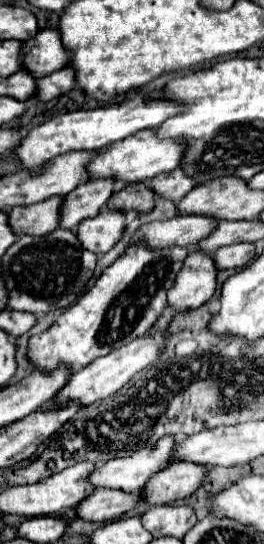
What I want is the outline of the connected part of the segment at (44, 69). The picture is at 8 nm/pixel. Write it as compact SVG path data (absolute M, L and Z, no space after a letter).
M46 28L40 30L34 38L30 38L20 54L22 66L32 72L36 78L48 76L64 66L68 66L72 60L70 52L64 48L60 30L58 28Z

